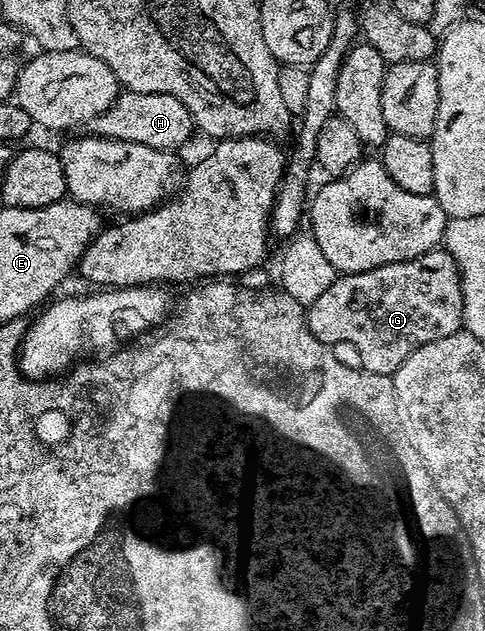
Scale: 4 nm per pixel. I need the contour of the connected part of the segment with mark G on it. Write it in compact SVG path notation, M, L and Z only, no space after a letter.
M443 247L431 249L429 253L424 253L421 257L415 257L409 261L399 261L398 263L386 263L382 267L374 267L367 269L361 273L346 273L337 276L336 280L330 283L330 287L326 287L326 291L322 291L322 295L318 295L318 299L314 299L314 303L307 306L306 316L308 326L313 335L318 340L323 341L329 347L337 347L345 341L348 345L356 348L356 353L360 356L359 364L365 369L369 369L372 373L395 374L396 368L403 363L412 352L418 347L422 347L426 343L434 343L434 339L446 339L446 335L454 335L461 332L464 323L464 295L460 286L460 268L456 266L456 260L450 256L448 250Z

